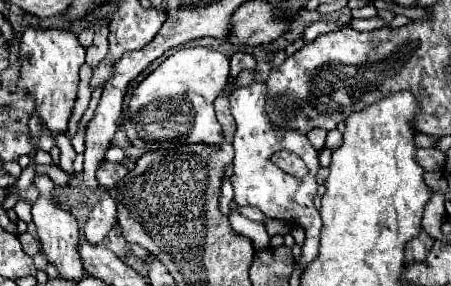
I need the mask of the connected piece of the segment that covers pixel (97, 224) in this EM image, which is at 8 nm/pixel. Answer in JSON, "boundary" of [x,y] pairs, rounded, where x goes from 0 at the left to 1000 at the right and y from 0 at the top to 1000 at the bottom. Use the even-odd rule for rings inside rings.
{"boundary":[[[239,664],[222,671],[222,692],[213,706],[213,720],[204,727],[191,783],[186,783],[186,825],[195,846],[217,853],[235,832],[235,818],[244,811],[244,797],[257,783],[262,769],[262,741],[257,741],[257,706],[248,699]]]}

